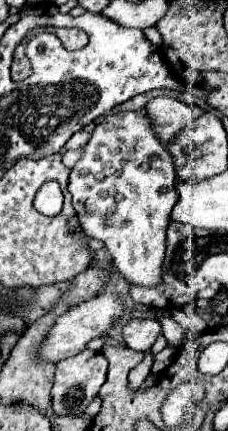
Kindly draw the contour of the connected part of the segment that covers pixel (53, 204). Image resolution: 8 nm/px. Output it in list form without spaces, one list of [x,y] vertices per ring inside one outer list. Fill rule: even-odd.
[[[56,181],[47,182],[39,188],[34,196],[34,208],[44,216],[54,216],[62,210],[62,192]]]

